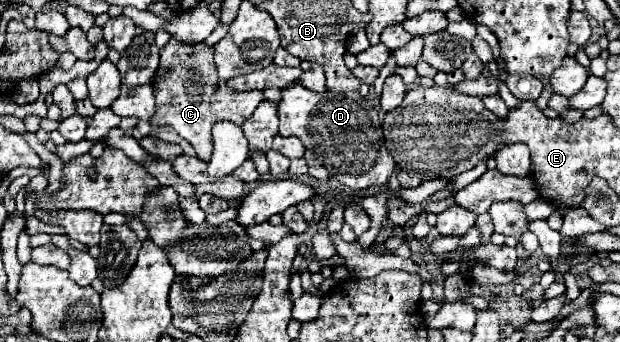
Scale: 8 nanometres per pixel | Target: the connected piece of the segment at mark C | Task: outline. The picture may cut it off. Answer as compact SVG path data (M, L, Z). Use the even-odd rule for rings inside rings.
M171 38L161 50L161 62L157 74L151 82L155 92L155 114L151 116L151 128L173 128L179 136L183 136L195 150L201 160L209 160L211 156L211 126L219 120L229 120L235 124L243 124L251 112L263 100L259 90L235 92L227 86L225 80L219 78L215 62L213 62L213 46L205 42L185 44L177 38Z

